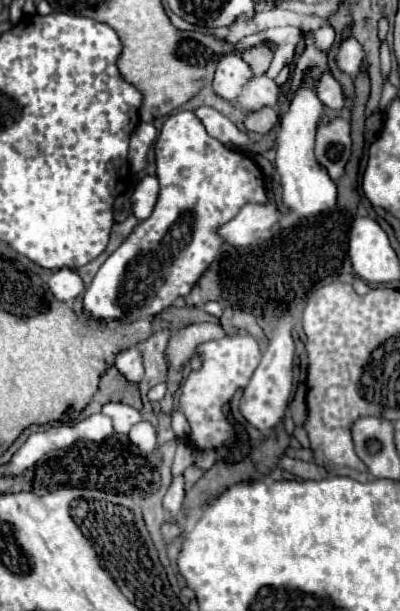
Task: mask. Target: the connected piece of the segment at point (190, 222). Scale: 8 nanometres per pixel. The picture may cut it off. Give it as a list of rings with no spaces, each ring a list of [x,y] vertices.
[[[179,112],[167,118],[155,142],[155,166],[161,188],[155,210],[151,218],[139,222],[131,236],[105,260],[91,286],[85,290],[83,306],[85,314],[91,318],[115,318],[121,322],[135,322],[139,318],[147,318],[161,312],[163,308],[171,306],[175,298],[187,296],[199,276],[222,257],[221,247],[224,242],[217,230],[234,218],[241,206],[249,202],[267,202],[265,180],[259,166],[241,152],[235,152],[219,140],[211,138],[193,112]]]

